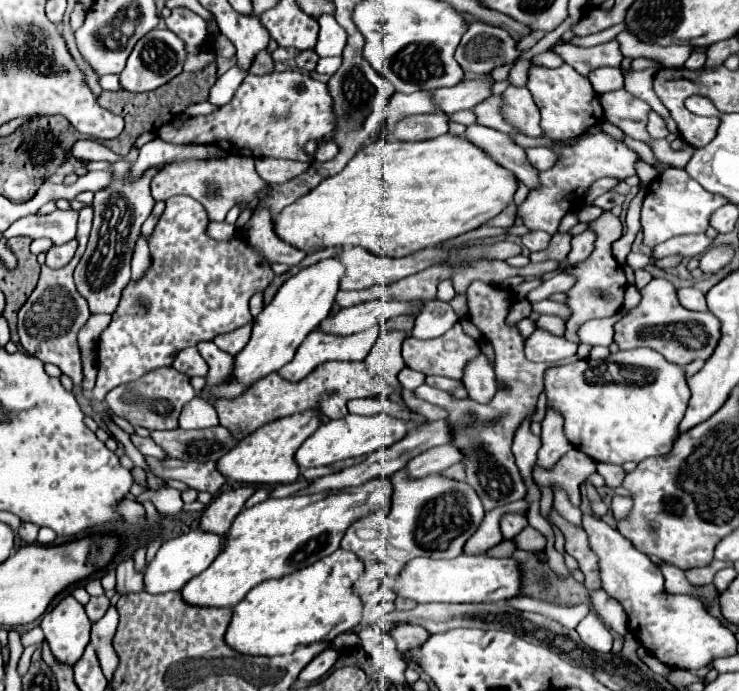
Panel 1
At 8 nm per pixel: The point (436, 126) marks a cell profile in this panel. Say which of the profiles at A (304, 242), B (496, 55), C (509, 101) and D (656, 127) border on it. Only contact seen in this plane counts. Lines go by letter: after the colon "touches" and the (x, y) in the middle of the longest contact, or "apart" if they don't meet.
A: touches (419, 140)
B: apart
C: apart
D: apart

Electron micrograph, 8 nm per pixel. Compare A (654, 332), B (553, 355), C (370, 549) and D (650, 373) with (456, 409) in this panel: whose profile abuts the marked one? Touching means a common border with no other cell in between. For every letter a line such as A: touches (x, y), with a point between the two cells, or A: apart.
A: apart
B: touches (530, 359)
C: touches (476, 493)
D: touches (543, 376)

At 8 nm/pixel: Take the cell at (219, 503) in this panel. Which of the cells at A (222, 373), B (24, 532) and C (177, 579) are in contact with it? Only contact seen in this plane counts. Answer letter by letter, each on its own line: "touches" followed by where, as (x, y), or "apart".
A: apart
B: apart
C: touches (209, 532)

